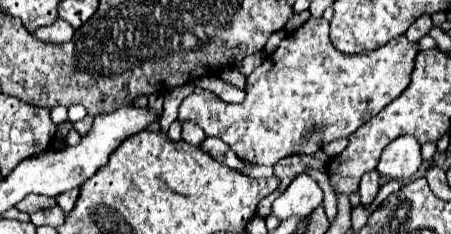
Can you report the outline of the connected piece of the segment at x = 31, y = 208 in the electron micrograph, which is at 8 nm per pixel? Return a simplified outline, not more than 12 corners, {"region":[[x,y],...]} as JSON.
{"region":[[27,197],[17,205],[25,213],[49,209],[55,199]]}

